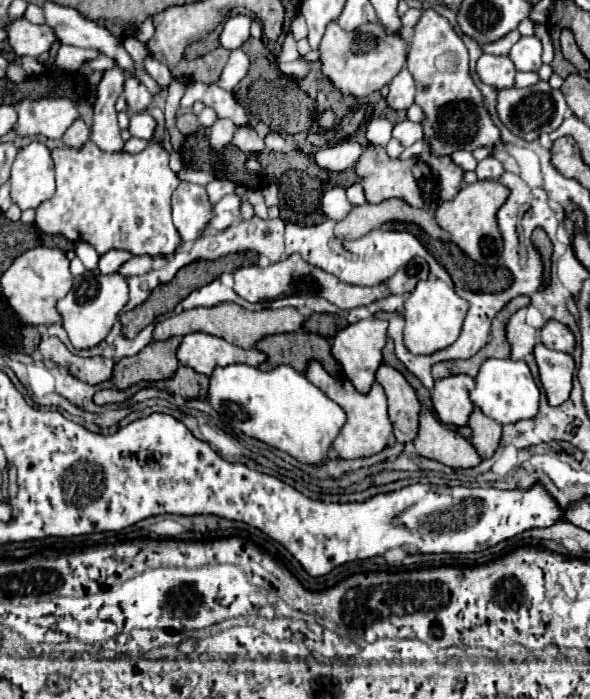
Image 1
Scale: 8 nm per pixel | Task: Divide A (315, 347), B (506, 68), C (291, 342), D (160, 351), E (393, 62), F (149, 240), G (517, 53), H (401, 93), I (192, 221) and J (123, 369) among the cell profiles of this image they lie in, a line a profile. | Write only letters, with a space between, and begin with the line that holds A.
A C
B
D J
E
F
G
H
I

